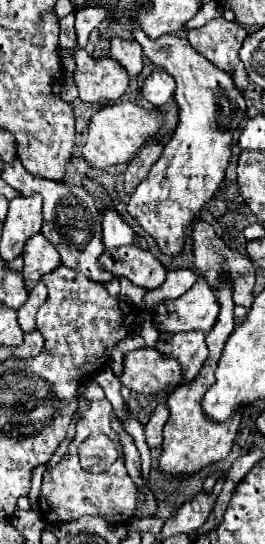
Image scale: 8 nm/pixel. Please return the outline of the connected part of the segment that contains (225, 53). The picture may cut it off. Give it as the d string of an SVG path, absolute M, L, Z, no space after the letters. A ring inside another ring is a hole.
M218 17L208 21L204 27L188 31L188 41L214 65L220 65L220 69L230 71L240 89L246 89L248 75L238 57L246 35L248 31L240 23L228 23L224 17Z

